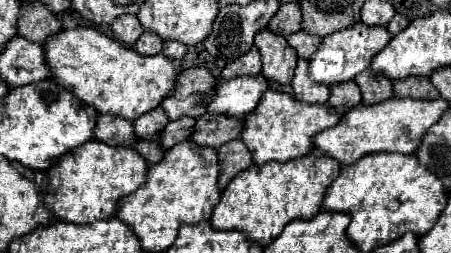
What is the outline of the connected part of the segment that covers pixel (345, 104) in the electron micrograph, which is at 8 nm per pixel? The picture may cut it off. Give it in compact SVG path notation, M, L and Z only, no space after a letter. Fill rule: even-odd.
M344 81L340 85L332 85L332 93L328 99L330 107L340 109L340 111L348 111L348 109L360 105L360 101L362 101L362 95L360 95L360 89L354 81Z

